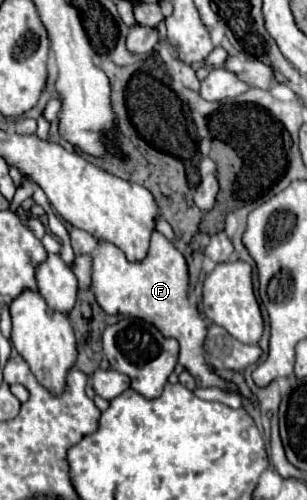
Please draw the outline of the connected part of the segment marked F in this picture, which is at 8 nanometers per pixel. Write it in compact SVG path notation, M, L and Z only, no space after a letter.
M159 231L151 237L151 249L145 261L129 263L121 249L107 241L99 241L99 253L93 255L93 285L91 291L97 297L101 309L109 315L129 313L151 325L155 325L163 337L179 341L179 363L193 375L197 387L219 387L227 391L227 381L219 377L207 363L203 341L209 331L209 321L201 317L195 305L189 301L189 267L185 257L167 241Z

